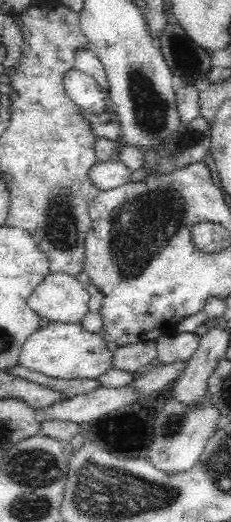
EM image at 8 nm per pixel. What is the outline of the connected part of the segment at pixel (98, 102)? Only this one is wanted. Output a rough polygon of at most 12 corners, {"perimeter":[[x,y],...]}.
{"perimeter":[[72,68],[66,95],[83,113],[102,113],[108,95],[93,77]]}

